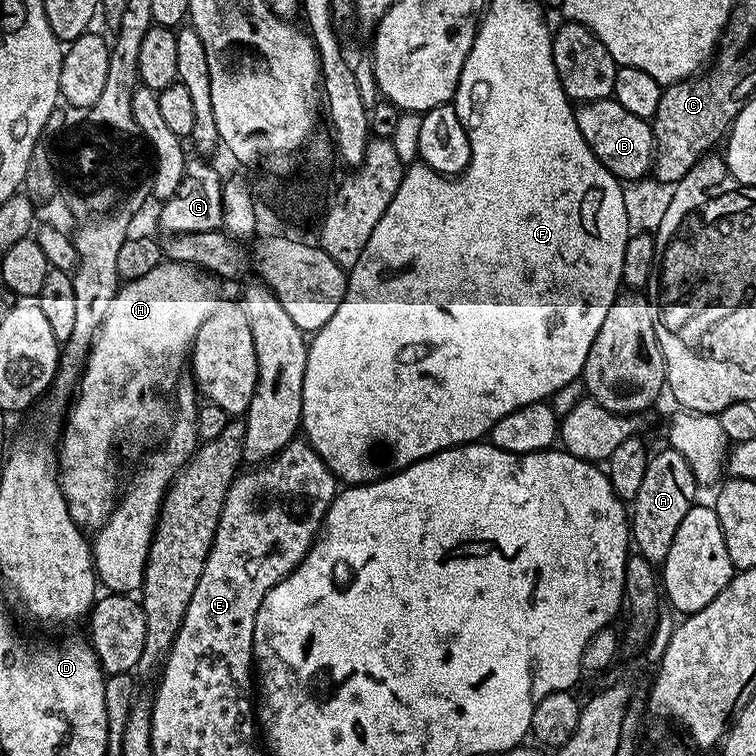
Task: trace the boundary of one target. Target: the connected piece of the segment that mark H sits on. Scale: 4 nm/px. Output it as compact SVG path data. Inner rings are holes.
M161 262L157 268L150 270L150 274L144 274L142 278L138 278L137 280L127 281L117 291L114 302L110 302L110 310L106 310L106 318L102 322L98 334L92 339L92 347L88 349L87 357L82 365L82 371L79 373L78 387L74 393L74 399L71 401L70 407L66 412L68 421L65 422L64 433L60 436L60 448L58 444L58 475L60 477L60 485L62 486L62 494L66 498L66 506L70 510L70 518L81 530L95 530L102 527L108 521L108 515L111 514L113 508L118 503L116 472L112 469L112 463L116 460L116 447L123 440L130 439L131 436L140 436L143 432L156 432L160 427L162 427L161 429L165 427L166 421L170 416L170 400L169 397L167 400L164 395L167 392L169 395L175 389L182 376L180 371L183 368L185 371L186 365L189 363L192 343L196 340L198 330L202 330L202 322L206 322L206 318L210 318L210 314L214 314L214 310L218 305L216 288L211 282L213 283L201 269L193 267L190 264Z

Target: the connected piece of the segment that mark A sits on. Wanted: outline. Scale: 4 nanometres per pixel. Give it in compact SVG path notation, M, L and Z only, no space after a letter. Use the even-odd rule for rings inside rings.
M665 447L649 459L641 489L632 501L630 536L635 551L651 564L661 565L670 552L679 523L694 506L692 494L698 490L689 463L672 447Z

